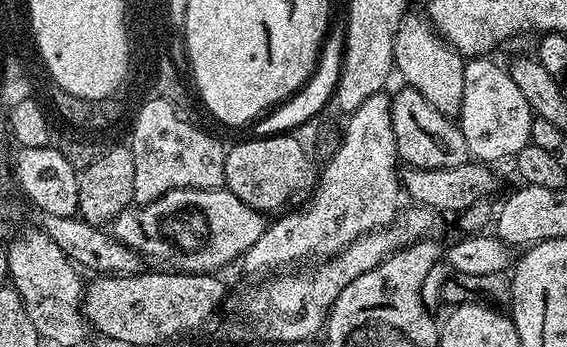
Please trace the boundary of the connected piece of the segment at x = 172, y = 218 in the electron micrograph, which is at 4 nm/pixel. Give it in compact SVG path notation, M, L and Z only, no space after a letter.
M226 187L219 189L175 189L166 191L158 199L143 202L139 207L123 209L110 229L117 241L129 245L134 252L149 262L160 261L159 268L173 273L216 273L232 260L243 258L244 253L266 228L265 214L242 203Z

